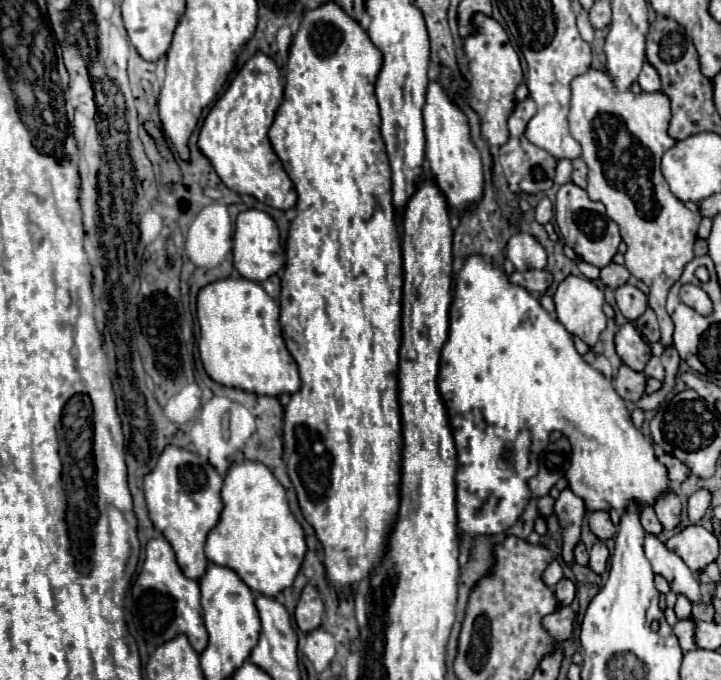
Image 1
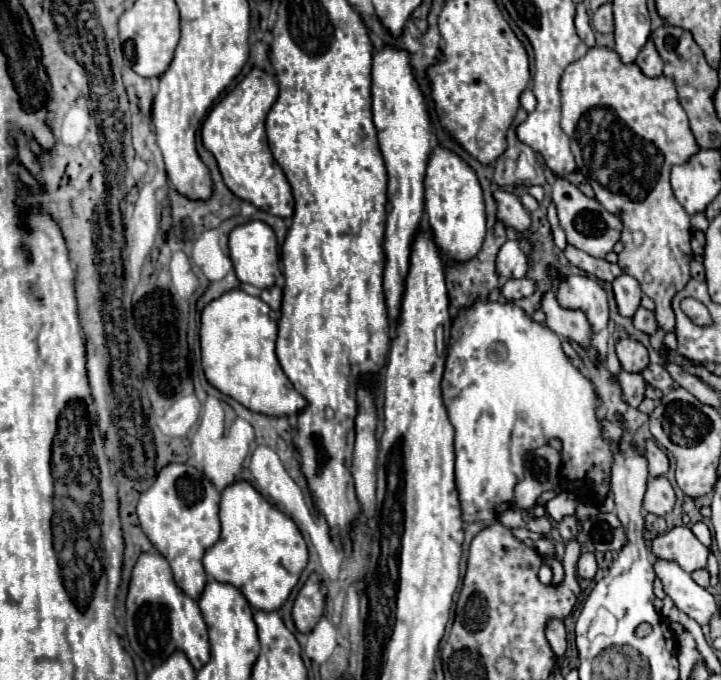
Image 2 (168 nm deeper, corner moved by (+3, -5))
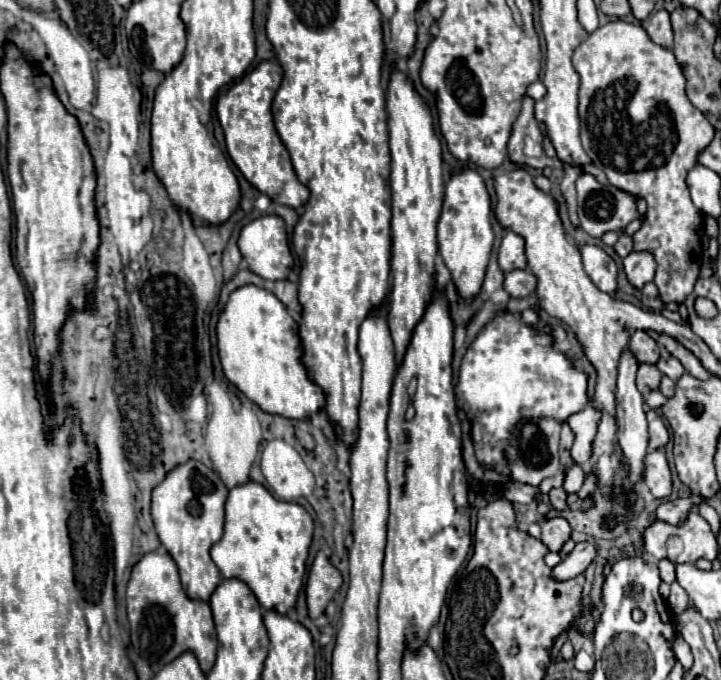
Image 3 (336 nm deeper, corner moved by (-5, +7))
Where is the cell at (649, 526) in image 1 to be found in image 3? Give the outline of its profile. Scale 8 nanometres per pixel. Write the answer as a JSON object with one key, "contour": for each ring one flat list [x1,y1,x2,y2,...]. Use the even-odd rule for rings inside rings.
{"contour":[[678,498,672,502,662,502,656,510,658,520,668,522,668,524,680,524,684,516,690,512,692,504,696,504,700,498]]}

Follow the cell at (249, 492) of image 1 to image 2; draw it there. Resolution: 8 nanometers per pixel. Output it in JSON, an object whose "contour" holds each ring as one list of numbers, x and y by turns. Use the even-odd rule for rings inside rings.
{"contour":[[234,482,220,500,220,540,206,550,202,564,210,578,236,586,252,608,278,610,308,562,306,542,290,516,276,510,252,484]]}

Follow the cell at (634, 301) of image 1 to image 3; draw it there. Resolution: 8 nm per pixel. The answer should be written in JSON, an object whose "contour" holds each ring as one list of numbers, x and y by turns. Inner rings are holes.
{"contour":[[630,252,624,258,624,272,628,276,628,282,636,290,642,290,642,286,654,278,656,262,650,252]]}

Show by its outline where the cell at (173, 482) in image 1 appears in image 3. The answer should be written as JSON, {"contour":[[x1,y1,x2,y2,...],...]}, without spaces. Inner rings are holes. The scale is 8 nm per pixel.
{"contour":[[198,460,178,464,152,490,152,520,160,542,176,560,186,594,204,602,220,584,220,570,210,558,210,548,222,538,224,532,226,496,228,488,222,484,218,474]]}

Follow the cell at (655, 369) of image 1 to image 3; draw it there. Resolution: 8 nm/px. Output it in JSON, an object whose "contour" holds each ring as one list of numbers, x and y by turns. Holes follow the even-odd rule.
{"contour":[[660,358,658,362,656,362,656,366,658,366,658,370,662,372,662,374,666,374,668,378,672,378,672,380,678,380,686,370,684,370,684,366,680,364,680,360,676,360,676,358]]}

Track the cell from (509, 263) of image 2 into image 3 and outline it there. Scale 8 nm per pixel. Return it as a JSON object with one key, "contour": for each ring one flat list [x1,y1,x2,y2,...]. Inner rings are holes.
{"contour":[[508,232,502,240,502,246,498,250,498,262,504,272,510,270,524,270,526,268,526,254,524,254,524,238,516,232]]}

